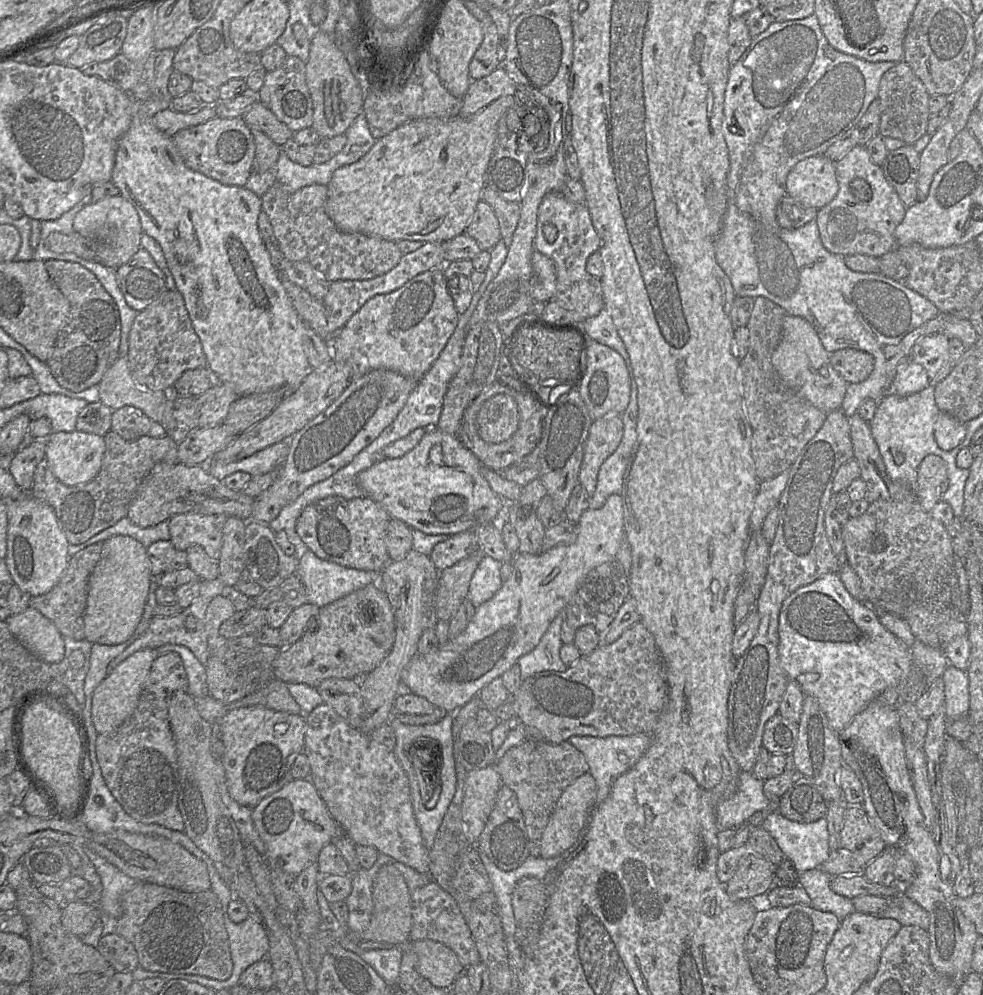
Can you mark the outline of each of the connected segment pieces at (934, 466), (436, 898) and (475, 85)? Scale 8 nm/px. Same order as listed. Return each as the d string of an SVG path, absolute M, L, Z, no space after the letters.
M929 454L918 468L918 481L915 487L916 501L930 513L940 502L948 485L946 462L938 455Z
M430 881L423 887L410 891L410 899L412 915L412 928L409 936L410 942L416 942L420 940L433 940L446 945L455 952L460 963L464 967L464 971L467 967L481 962L475 942L458 907L458 904L448 892L443 890L436 882Z
M499 66L491 74L472 80L462 99L460 115L469 117L502 96L523 95L525 87L512 80L506 70Z

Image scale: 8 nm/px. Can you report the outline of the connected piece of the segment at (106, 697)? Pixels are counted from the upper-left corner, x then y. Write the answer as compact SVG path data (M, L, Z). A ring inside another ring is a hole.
M154 648L139 650L118 664L98 685L92 697L92 721L98 734L116 730L133 714L151 665L158 656Z

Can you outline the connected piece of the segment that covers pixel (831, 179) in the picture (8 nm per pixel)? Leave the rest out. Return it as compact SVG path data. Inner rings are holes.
M825 154L799 161L789 172L785 188L787 195L806 206L824 207L839 190L835 162Z

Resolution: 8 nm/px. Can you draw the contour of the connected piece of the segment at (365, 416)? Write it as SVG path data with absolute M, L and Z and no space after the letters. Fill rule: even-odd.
M389 369L371 370L357 379L350 380L343 393L330 406L289 439L288 454L283 465L277 471L276 478L266 490L254 499L252 519L269 524L284 506L292 503L308 487L329 478L351 462L360 451L373 442L394 421L415 389L417 382Z

